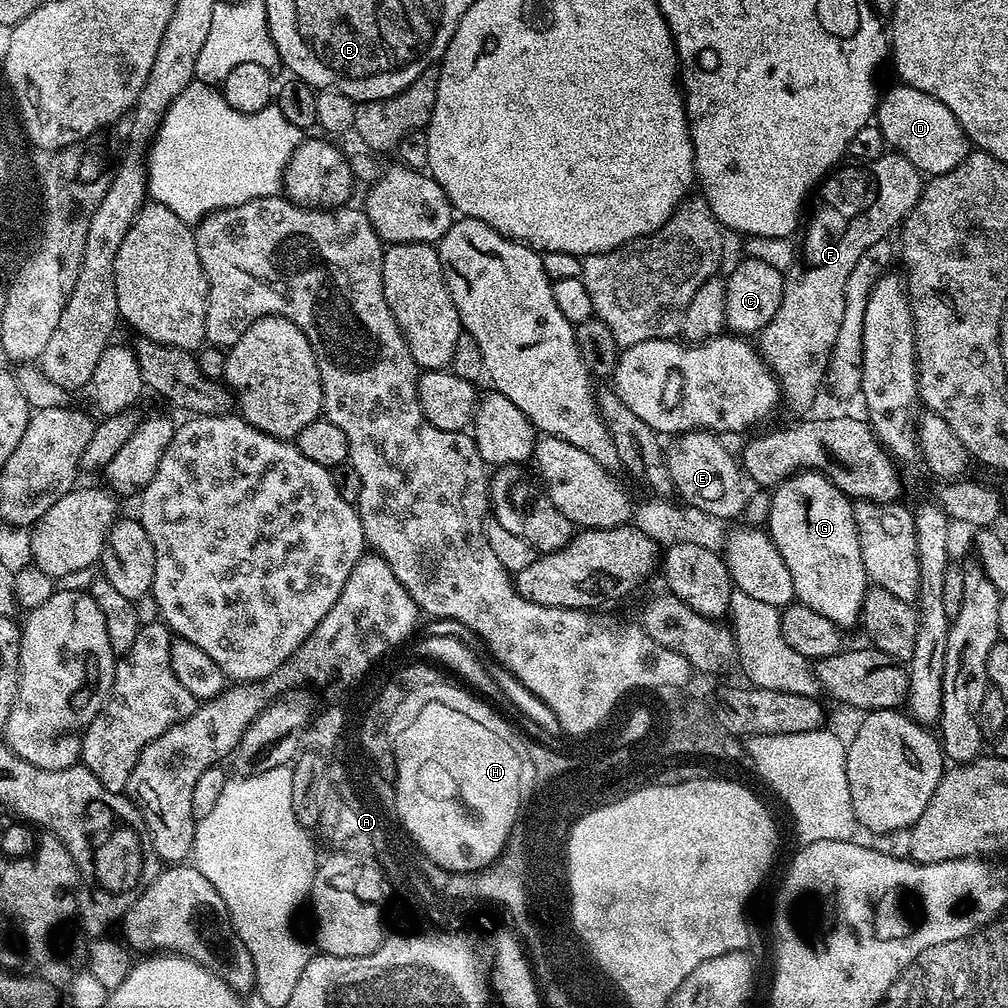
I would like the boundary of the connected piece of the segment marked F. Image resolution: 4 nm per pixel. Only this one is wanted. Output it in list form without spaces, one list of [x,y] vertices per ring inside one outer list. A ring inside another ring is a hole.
[[[895,150],[885,151],[884,155],[874,158],[874,162],[845,163],[837,167],[819,185],[815,193],[816,209],[813,210],[812,217],[808,220],[808,229],[804,232],[804,248],[802,244],[798,252],[798,266],[793,267],[785,275],[782,302],[774,318],[770,318],[770,322],[758,333],[760,339],[758,351],[780,385],[783,403],[785,405],[788,403],[794,411],[806,411],[815,402],[816,391],[821,391],[825,383],[828,360],[838,337],[839,326],[842,325],[846,305],[846,280],[851,270],[857,265],[858,258],[863,256],[868,246],[874,245],[874,242],[879,240],[889,239],[899,229],[912,207],[918,202],[924,185],[922,173]]]

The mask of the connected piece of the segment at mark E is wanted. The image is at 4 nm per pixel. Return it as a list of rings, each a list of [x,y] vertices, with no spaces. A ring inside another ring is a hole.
[[[697,430],[694,432],[681,432],[676,440],[666,448],[664,461],[670,472],[675,495],[685,505],[697,507],[708,515],[714,515],[731,522],[739,517],[745,507],[746,492],[740,489],[742,469],[737,457],[728,453],[721,437],[714,432]]]

